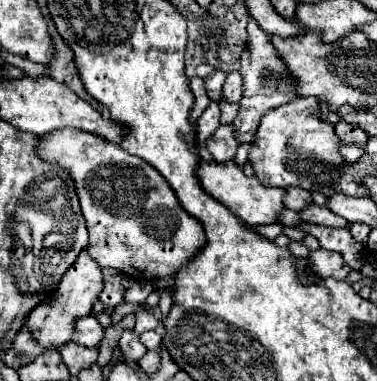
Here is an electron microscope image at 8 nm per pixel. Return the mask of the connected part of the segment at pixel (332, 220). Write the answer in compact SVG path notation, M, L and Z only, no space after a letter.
M310 204L308 208L304 208L302 212L298 212L302 222L308 224L322 224L322 226L332 226L332 228L346 228L348 222L336 214L332 214L328 208L318 206L318 204Z

